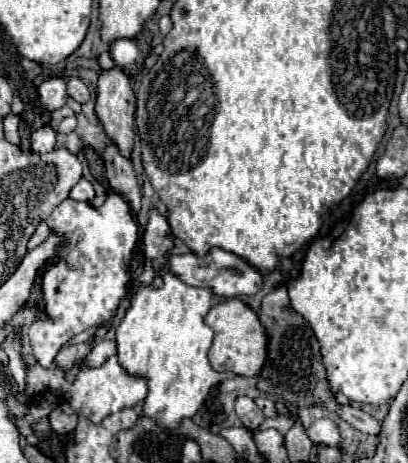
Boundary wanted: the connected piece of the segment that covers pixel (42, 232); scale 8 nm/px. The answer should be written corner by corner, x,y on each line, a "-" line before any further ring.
41,222
39,226
37,226
37,230
35,230
35,234
31,236
31,240
29,240
29,244
27,244
27,248
31,250
31,248
35,248
35,246
39,246
45,238
49,236
49,226
45,224
45,222

